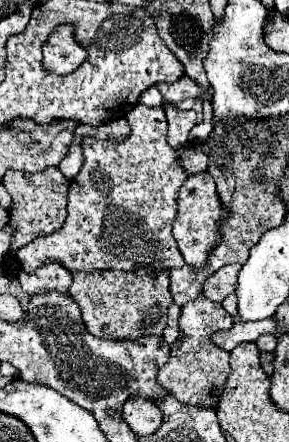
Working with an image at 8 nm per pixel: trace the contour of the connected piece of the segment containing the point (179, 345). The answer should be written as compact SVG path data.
M200 294L196 300L182 306L180 316L180 336L170 346L170 360L158 372L158 384L162 384L176 400L186 406L202 406L216 408L222 396L222 388L226 386L226 376L230 374L230 352L212 344L212 336L216 332L226 332L234 326L232 316L222 308L222 304L208 300Z

